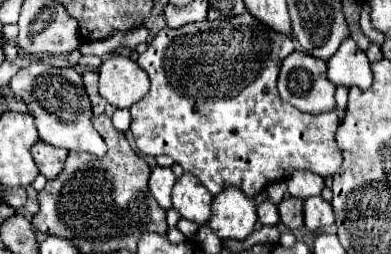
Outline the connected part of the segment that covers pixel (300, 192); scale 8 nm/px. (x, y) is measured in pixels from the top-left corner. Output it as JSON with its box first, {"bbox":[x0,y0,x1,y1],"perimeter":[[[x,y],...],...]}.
{"bbox":[286,169,324,199],"perimeter":[[[298,169],[296,173],[292,173],[292,177],[286,181],[286,185],[288,185],[288,193],[292,197],[308,199],[312,195],[320,195],[320,191],[324,189],[324,179],[312,171]]]}

